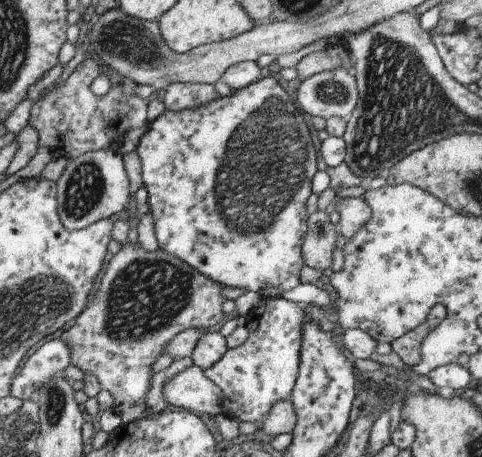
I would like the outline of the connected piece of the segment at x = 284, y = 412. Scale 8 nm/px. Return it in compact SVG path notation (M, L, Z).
M279 400L271 406L269 414L260 424L261 435L266 439L272 439L295 430L295 424L297 424L297 414L291 400Z

